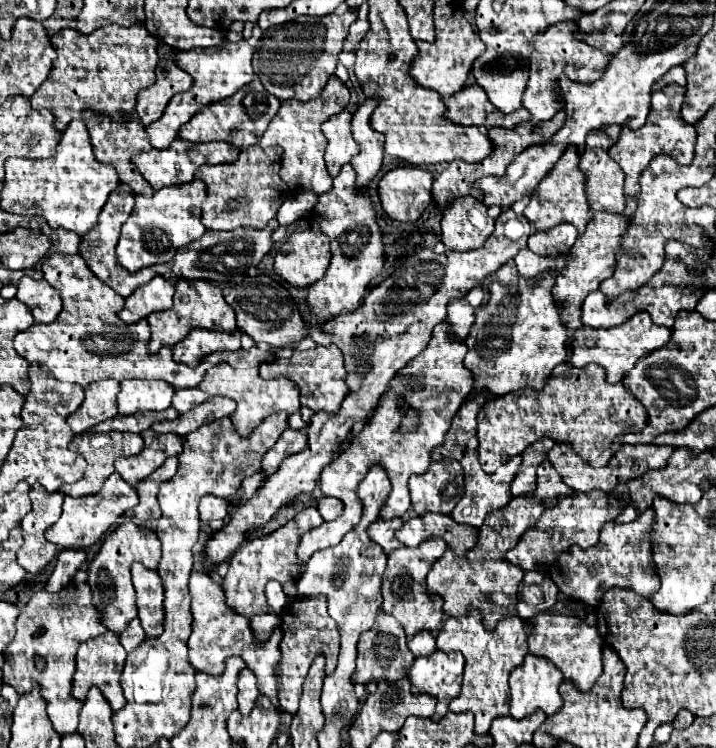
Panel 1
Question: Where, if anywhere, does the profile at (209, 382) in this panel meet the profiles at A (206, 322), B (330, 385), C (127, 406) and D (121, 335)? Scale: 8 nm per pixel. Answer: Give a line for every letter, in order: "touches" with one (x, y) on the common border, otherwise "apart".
A: apart
B: touches (283, 376)
C: touches (172, 397)
D: touches (196, 384)

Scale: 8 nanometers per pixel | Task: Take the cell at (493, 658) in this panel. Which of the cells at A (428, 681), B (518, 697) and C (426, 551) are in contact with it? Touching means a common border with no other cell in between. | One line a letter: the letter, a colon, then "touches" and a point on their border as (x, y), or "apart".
A: touches (462, 674)
B: touches (508, 683)
C: touches (441, 625)

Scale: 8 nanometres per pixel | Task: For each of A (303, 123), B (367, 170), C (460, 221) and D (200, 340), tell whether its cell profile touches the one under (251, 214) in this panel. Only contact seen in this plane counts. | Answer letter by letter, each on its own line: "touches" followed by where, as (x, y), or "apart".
A: touches (283, 181)
B: apart
C: apart
D: apart

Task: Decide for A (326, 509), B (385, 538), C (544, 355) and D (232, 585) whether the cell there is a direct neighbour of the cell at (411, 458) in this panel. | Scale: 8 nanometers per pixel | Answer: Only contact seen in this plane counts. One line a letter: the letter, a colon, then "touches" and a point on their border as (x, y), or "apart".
A: touches (342, 506)
B: touches (391, 517)
C: touches (467, 367)
D: touches (299, 543)

